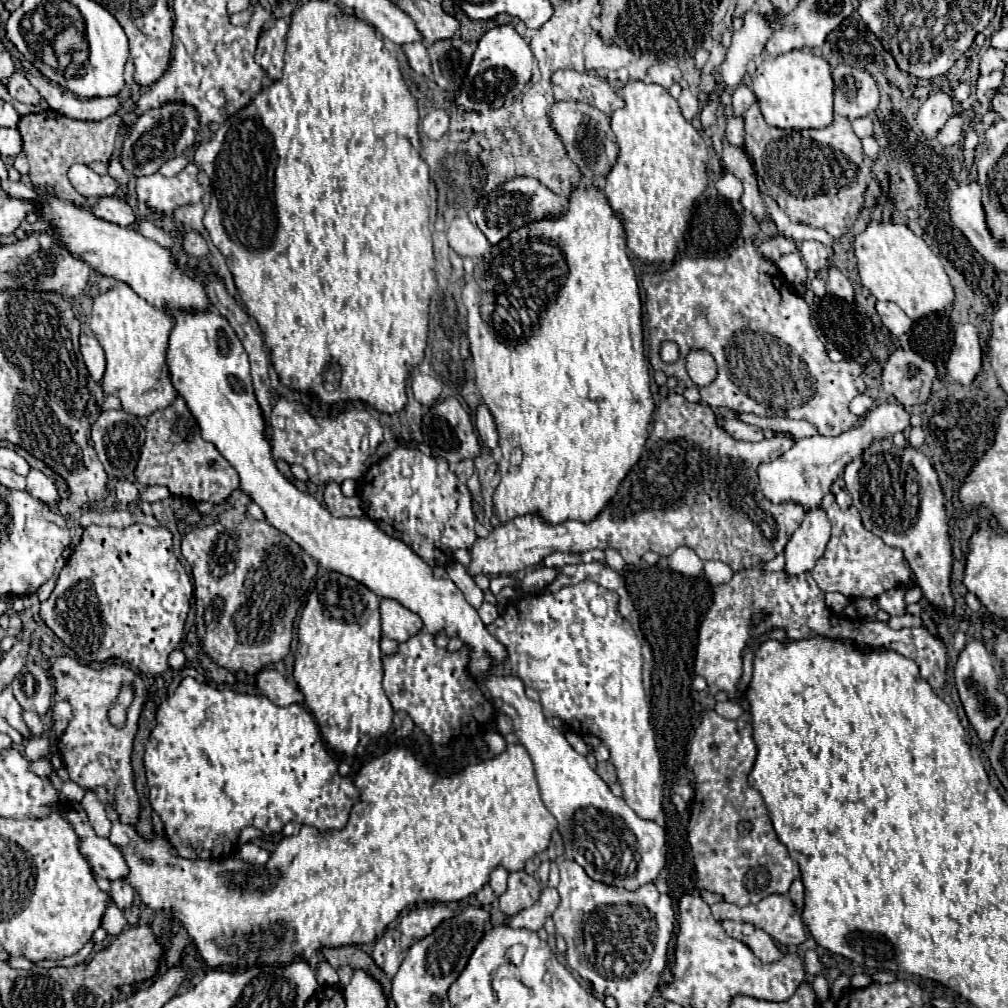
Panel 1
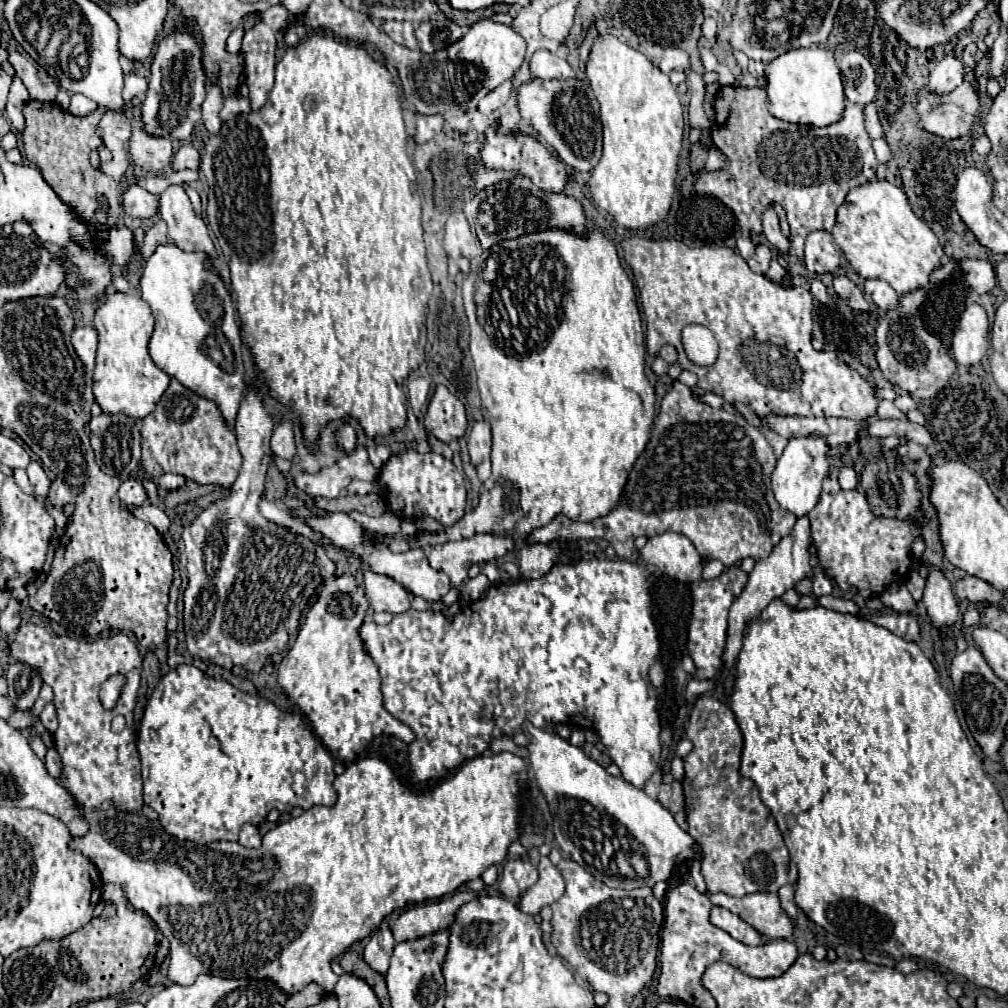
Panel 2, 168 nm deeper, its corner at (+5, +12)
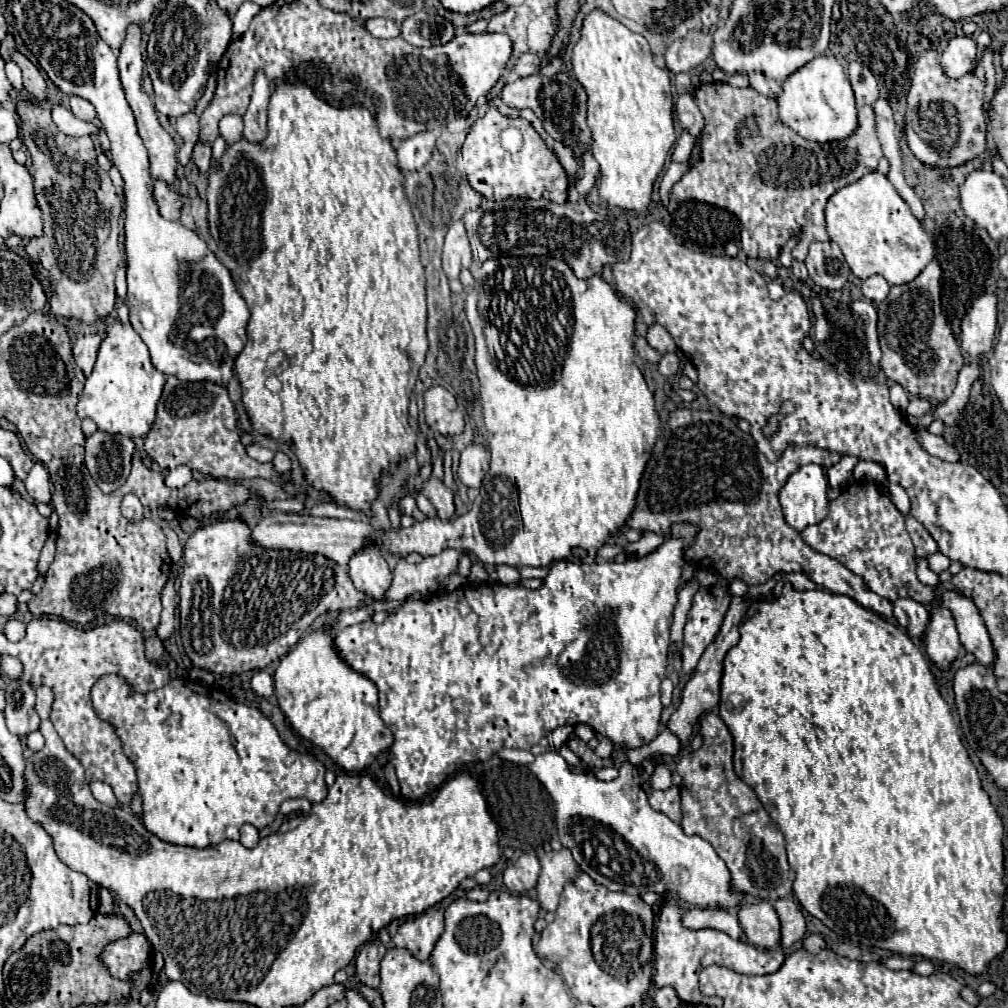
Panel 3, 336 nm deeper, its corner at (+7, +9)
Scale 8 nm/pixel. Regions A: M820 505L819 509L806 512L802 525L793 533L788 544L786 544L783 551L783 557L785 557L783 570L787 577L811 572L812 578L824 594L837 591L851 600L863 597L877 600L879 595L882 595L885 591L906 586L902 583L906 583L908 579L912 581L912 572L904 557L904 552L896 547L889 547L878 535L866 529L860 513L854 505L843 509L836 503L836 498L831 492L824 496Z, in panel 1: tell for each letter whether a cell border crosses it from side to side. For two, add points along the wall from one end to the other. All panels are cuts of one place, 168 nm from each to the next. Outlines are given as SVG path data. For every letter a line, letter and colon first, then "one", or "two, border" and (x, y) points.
A: two, border (820, 507), (829, 521), (830, 535), (824, 552), (815, 562), (811, 572)

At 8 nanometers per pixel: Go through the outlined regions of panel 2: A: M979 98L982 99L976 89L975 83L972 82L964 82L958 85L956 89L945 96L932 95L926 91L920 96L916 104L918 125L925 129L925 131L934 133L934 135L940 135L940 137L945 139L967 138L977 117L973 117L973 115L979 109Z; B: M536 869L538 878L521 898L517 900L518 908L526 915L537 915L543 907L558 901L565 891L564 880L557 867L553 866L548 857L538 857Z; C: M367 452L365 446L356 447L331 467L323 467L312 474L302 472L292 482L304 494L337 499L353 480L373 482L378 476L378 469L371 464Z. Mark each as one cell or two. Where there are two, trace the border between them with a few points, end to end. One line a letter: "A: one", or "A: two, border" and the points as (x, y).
A: one
B: one
C: one

